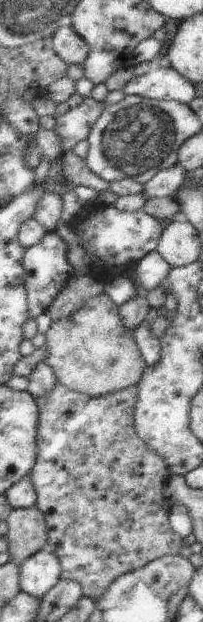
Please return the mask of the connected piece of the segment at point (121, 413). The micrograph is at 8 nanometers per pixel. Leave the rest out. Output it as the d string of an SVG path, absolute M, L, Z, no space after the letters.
M59 382L51 393L48 393L44 398L37 398L42 411L38 437L38 448L40 451L37 465L33 468L30 476L33 478L39 494L37 507L47 515L48 519L50 540L45 549L55 552L61 558L64 569L63 577L66 580L76 579L80 581L84 587L84 595L95 598L97 601L102 599L108 589L121 576L144 568L165 556L178 556L179 553L183 553L183 547L186 545L185 538L173 529L172 509L174 505L167 501L167 497L165 497L167 484L175 474L173 468L160 453L151 449L151 446L140 436L136 426L136 409L140 393L141 386L139 385L106 396L93 397L71 389L69 386Z

